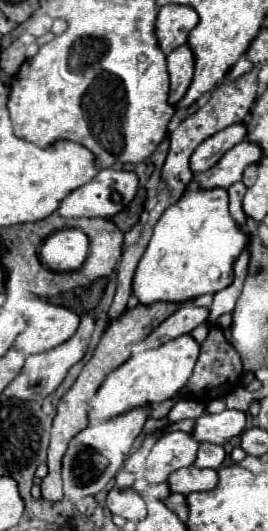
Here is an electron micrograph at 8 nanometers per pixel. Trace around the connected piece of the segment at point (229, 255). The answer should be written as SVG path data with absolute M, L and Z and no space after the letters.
M198 187L196 191L186 191L178 203L162 213L154 227L150 245L138 263L134 291L140 303L186 301L204 293L218 293L232 285L234 263L248 241L248 235L236 227L228 213L226 189L214 187L202 191L202 187Z

